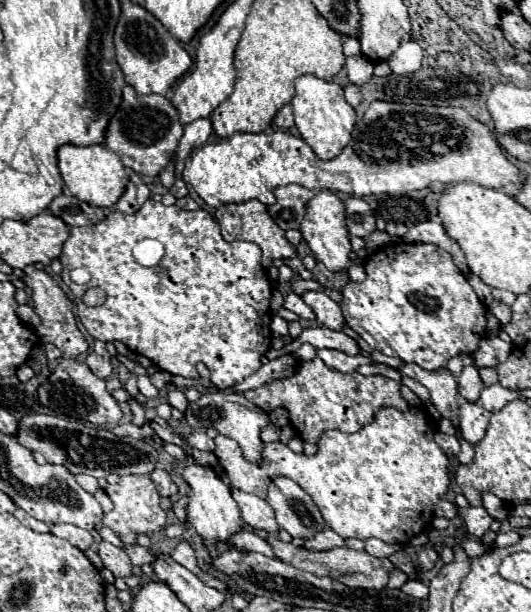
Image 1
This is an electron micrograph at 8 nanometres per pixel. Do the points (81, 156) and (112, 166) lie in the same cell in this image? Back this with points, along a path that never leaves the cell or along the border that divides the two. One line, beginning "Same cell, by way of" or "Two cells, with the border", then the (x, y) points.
Same cell, by way of (91, 174), (106, 167)

